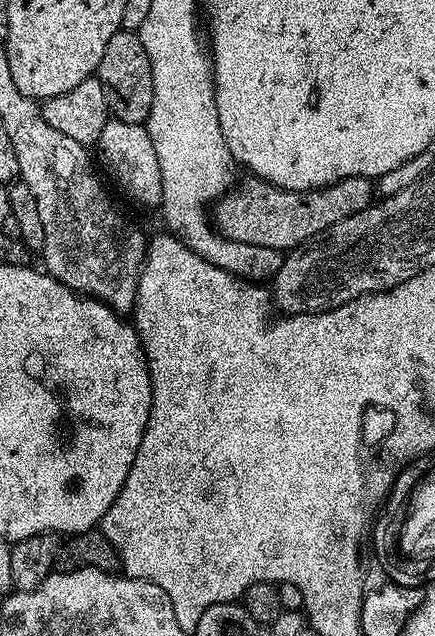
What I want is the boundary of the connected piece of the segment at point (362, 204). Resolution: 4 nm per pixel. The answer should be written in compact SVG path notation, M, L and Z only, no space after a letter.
M364 175L342 179L330 183L328 187L318 187L315 191L290 191L264 179L246 178L240 178L235 186L218 200L213 211L214 222L228 239L268 247L280 253L286 253L292 247L306 243L317 233L337 225L337 221L353 217L353 213L361 213L371 206L377 195L376 184Z

